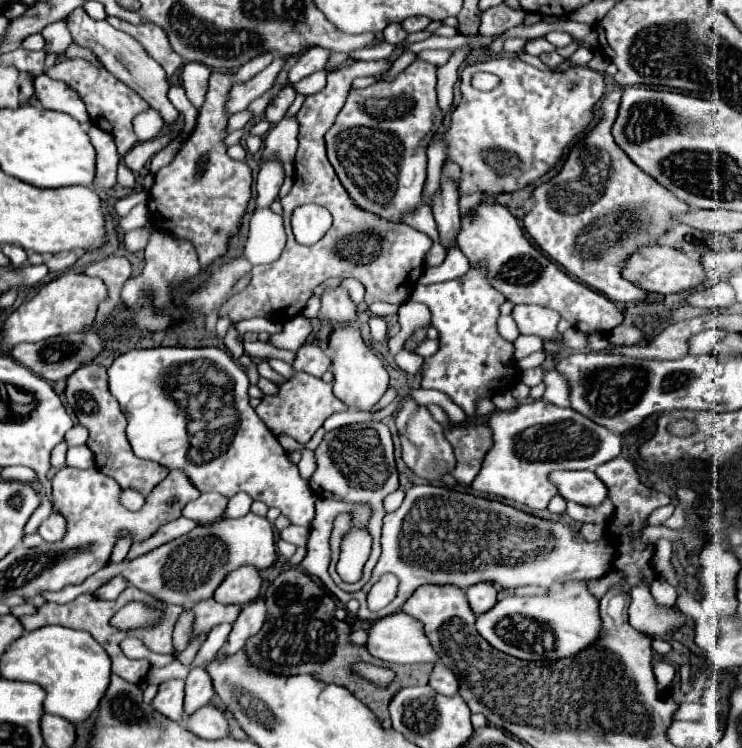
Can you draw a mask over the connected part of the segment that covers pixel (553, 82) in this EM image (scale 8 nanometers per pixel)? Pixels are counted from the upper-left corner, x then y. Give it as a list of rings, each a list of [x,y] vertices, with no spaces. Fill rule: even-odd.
[[[492,57],[482,63],[466,65],[460,73],[460,89],[462,101],[458,105],[458,117],[454,111],[450,115],[450,123],[444,131],[444,139],[448,143],[448,159],[462,167],[460,177],[460,193],[466,191],[482,191],[482,193],[504,193],[518,191],[528,183],[534,183],[546,171],[554,167],[554,163],[562,157],[564,149],[574,143],[574,139],[586,129],[592,119],[592,107],[604,95],[604,77],[590,67],[572,65],[562,72],[541,71],[518,57]],[[478,71],[494,73],[502,83],[492,91],[478,91],[472,87],[472,75]]]

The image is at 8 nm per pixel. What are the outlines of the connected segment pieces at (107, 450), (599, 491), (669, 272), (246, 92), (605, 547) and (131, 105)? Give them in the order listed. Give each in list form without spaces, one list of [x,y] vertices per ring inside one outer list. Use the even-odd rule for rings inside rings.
[[[90,363],[90,365],[82,365],[80,369],[76,369],[66,379],[64,395],[66,395],[68,405],[74,409],[80,425],[88,427],[88,431],[90,431],[88,447],[92,449],[92,453],[96,457],[96,467],[104,475],[116,479],[122,489],[134,487],[142,495],[148,495],[150,489],[154,485],[158,485],[168,475],[168,469],[166,467],[162,467],[162,465],[158,465],[154,461],[138,459],[132,453],[130,443],[126,439],[126,417],[120,411],[118,401],[112,397],[110,389],[108,389],[108,373],[106,373],[106,367],[96,365],[96,363]]]
[[[558,471],[550,479],[558,485],[558,493],[584,507],[598,507],[608,499],[608,487],[592,471]]]
[[[646,245],[632,253],[624,267],[622,267],[622,277],[632,281],[636,287],[652,291],[652,293],[680,293],[680,291],[690,291],[696,285],[704,281],[704,269],[696,259],[690,259],[686,253],[674,249],[674,247],[660,247],[660,245]]]
[[[278,57],[264,71],[260,71],[256,77],[252,77],[250,81],[232,85],[232,89],[228,91],[228,99],[226,99],[226,115],[232,117],[234,113],[244,111],[250,101],[264,95],[274,85],[276,75],[280,73],[282,65],[284,65],[284,57]]]
[[[416,485],[406,491],[402,505],[384,517],[382,555],[370,581],[360,591],[346,593],[340,591],[326,573],[332,559],[330,533],[334,519],[340,513],[344,513],[342,501],[316,501],[316,517],[312,521],[308,553],[302,567],[308,575],[318,577],[342,603],[348,599],[358,599],[360,609],[356,615],[366,621],[376,621],[388,613],[396,613],[420,585],[454,585],[458,589],[468,589],[476,583],[494,583],[502,589],[518,589],[528,585],[546,589],[554,583],[564,583],[570,579],[598,579],[612,567],[610,543],[576,541],[574,529],[564,521],[540,519],[500,501],[474,497],[448,487]],[[382,573],[394,573],[400,579],[400,589],[388,607],[372,613],[366,607],[366,593]]]
[[[62,59],[54,67],[50,67],[46,73],[52,79],[68,83],[70,87],[74,87],[82,95],[82,99],[86,103],[86,109],[88,109],[88,115],[90,115],[90,121],[94,125],[98,125],[100,129],[108,131],[114,137],[114,143],[118,147],[120,157],[124,157],[136,145],[136,135],[134,135],[132,121],[138,113],[142,113],[150,107],[146,105],[146,101],[134,89],[124,85],[120,79],[116,79],[112,73],[108,73],[102,65],[96,67],[96,65],[92,65],[90,61],[84,61],[84,59]]]

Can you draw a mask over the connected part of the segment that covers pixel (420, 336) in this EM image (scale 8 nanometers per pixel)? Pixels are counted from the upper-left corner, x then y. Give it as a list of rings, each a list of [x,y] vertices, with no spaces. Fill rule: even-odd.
[[[422,327],[422,329],[414,331],[414,333],[406,339],[404,349],[406,349],[406,351],[410,351],[410,353],[414,353],[414,351],[416,351],[416,347],[418,347],[422,341],[426,341],[426,331],[428,331],[428,327]]]

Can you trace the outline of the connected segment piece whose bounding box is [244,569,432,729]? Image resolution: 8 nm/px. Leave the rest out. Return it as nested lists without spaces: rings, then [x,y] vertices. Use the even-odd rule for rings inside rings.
[[[286,569],[282,571],[266,589],[264,593],[268,617],[264,627],[252,635],[244,651],[250,659],[250,663],[258,669],[264,669],[274,675],[312,675],[322,683],[334,683],[340,687],[346,687],[356,699],[360,699],[378,719],[386,729],[390,729],[390,713],[388,705],[394,697],[394,687],[390,689],[376,689],[368,681],[362,681],[360,677],[354,677],[350,673],[350,665],[356,661],[370,661],[376,665],[386,665],[392,671],[396,671],[396,683],[400,689],[410,687],[410,685],[424,685],[432,665],[430,663],[414,663],[414,665],[392,665],[392,663],[382,663],[380,659],[372,657],[366,647],[354,647],[348,641],[350,635],[350,625],[344,621],[338,621],[334,617],[334,601],[326,591],[322,591],[306,573],[298,569]],[[358,679],[358,687],[356,687]]]

